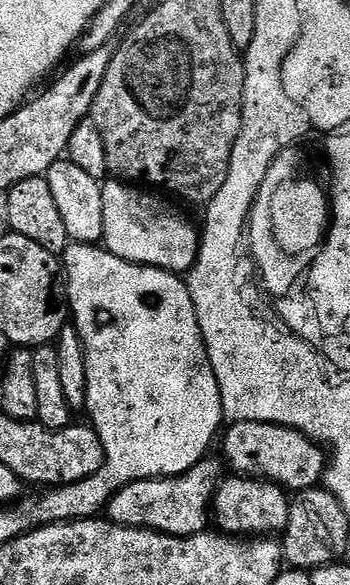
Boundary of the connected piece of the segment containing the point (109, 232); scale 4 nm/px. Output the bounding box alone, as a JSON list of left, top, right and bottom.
[102,179,201,275]

